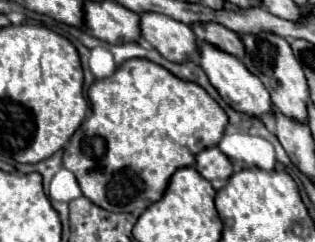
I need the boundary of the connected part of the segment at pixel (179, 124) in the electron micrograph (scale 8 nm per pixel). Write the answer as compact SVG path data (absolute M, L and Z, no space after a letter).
M146 59L124 61L112 77L94 81L88 89L88 99L92 113L80 125L76 135L78 139L70 139L76 143L70 143L64 149L62 163L74 173L82 195L106 211L140 215L164 195L166 185L176 169L192 167L196 163L196 153L206 147L214 147L222 139L228 123L222 107L200 85L190 81L186 83L164 67Z

